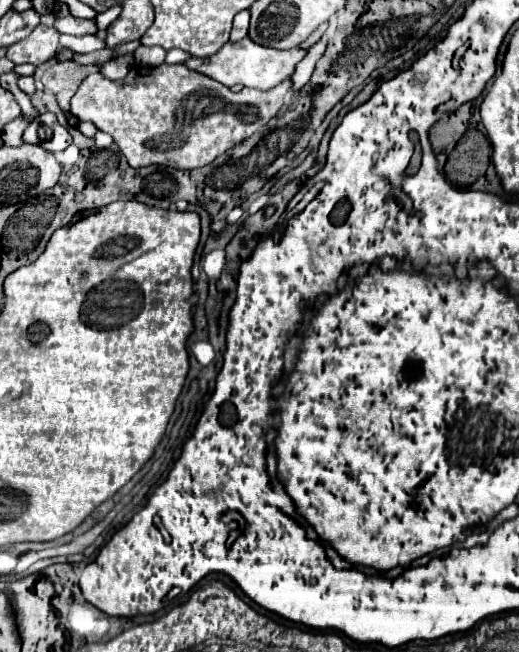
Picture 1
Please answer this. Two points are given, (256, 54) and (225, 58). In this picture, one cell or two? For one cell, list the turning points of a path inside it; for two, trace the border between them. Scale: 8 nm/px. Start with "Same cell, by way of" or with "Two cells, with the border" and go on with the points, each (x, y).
Same cell, by way of (240, 54)

